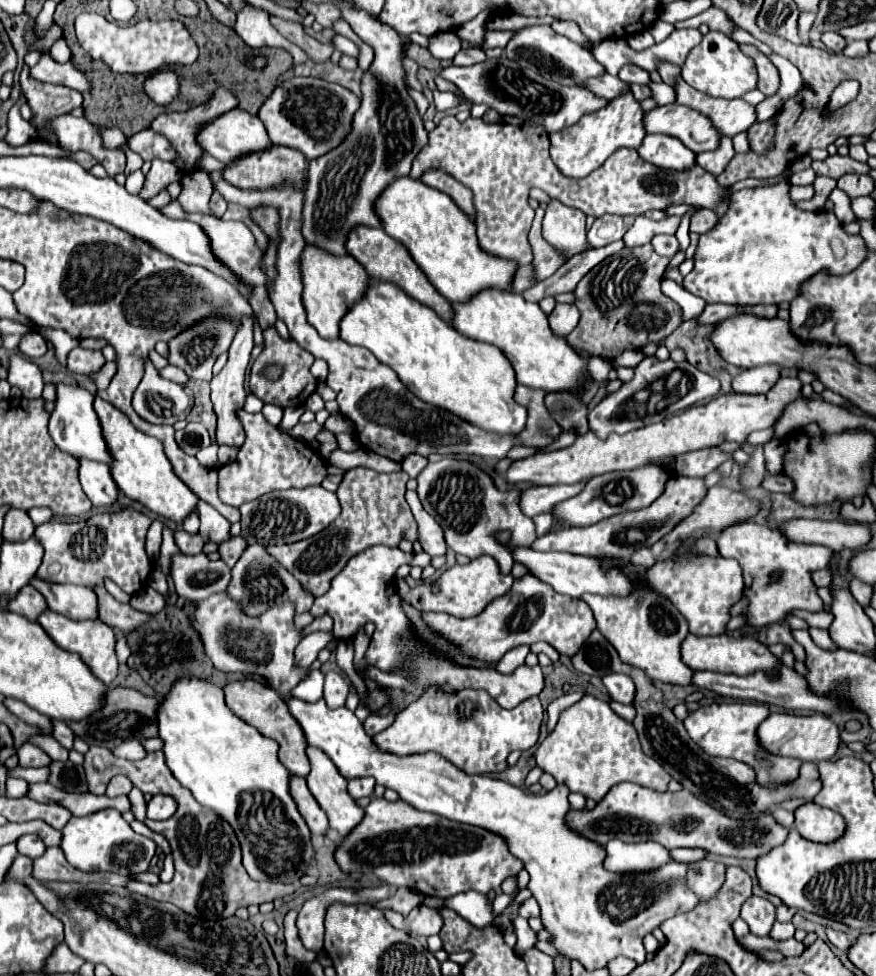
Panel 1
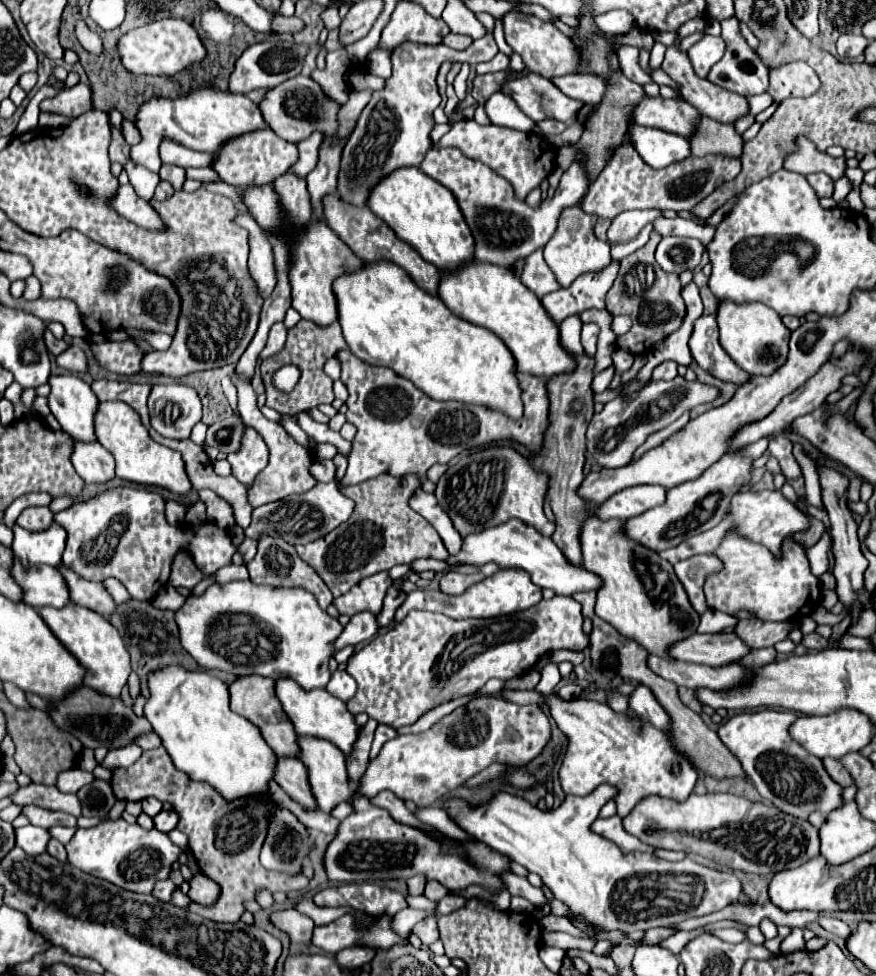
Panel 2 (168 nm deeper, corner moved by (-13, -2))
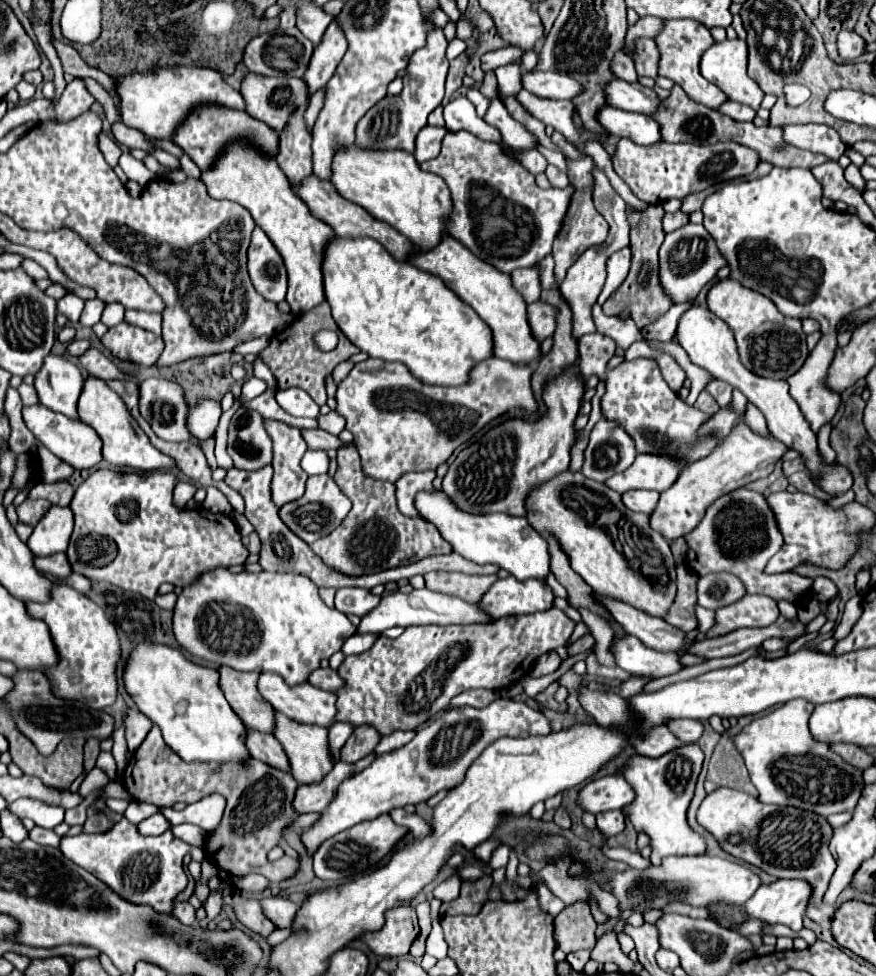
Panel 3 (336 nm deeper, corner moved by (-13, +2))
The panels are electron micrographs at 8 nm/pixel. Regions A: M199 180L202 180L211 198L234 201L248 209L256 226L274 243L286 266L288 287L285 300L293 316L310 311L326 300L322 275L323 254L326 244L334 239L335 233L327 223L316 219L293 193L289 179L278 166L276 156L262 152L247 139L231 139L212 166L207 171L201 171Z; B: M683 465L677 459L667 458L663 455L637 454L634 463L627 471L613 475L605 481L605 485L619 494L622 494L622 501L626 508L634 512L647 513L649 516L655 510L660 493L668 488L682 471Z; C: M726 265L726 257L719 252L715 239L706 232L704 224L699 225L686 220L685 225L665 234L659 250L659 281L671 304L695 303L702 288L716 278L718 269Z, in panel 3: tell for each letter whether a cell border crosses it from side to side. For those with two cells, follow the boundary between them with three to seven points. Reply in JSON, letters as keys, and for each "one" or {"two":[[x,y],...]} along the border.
{"A":"one","B":{"two":[[659,493],[656,490],[640,488],[628,490],[622,494]]},"C":"one"}

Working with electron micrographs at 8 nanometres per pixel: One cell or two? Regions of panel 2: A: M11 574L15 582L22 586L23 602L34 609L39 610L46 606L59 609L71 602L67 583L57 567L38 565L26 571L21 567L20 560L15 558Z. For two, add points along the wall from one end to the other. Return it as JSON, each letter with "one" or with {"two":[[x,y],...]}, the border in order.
{"A":"one"}

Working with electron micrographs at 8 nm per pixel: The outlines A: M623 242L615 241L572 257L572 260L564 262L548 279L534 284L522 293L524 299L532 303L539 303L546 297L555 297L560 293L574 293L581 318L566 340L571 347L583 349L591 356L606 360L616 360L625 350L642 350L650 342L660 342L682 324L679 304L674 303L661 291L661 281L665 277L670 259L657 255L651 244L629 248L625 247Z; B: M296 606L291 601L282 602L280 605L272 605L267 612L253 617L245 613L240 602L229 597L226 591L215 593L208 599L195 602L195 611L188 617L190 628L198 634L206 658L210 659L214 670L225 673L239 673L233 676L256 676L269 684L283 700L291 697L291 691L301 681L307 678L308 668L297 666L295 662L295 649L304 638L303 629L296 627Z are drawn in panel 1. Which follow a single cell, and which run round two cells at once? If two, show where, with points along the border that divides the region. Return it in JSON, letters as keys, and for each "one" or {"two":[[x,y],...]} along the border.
{"A":{"two":[[624,247],[598,263],[576,285],[574,292]]},"B":"one"}

